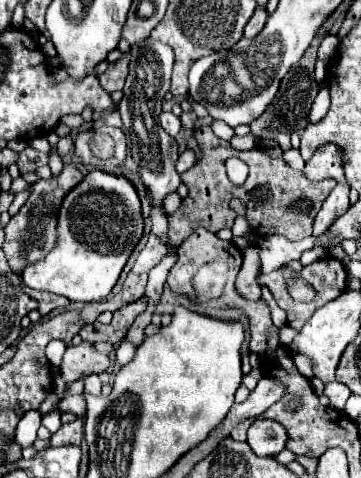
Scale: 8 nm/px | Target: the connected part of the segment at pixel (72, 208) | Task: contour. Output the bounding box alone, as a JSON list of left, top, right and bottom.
[23,170,143,302]

